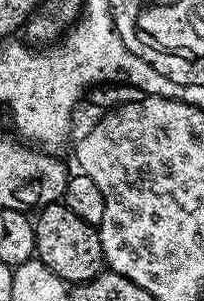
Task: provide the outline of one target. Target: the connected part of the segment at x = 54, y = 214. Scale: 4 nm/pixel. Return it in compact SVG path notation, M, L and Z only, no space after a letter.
M64 201L48 203L40 208L35 215L33 232L37 246L36 258L67 285L91 281L106 266L100 230L83 221L83 217L71 213Z

